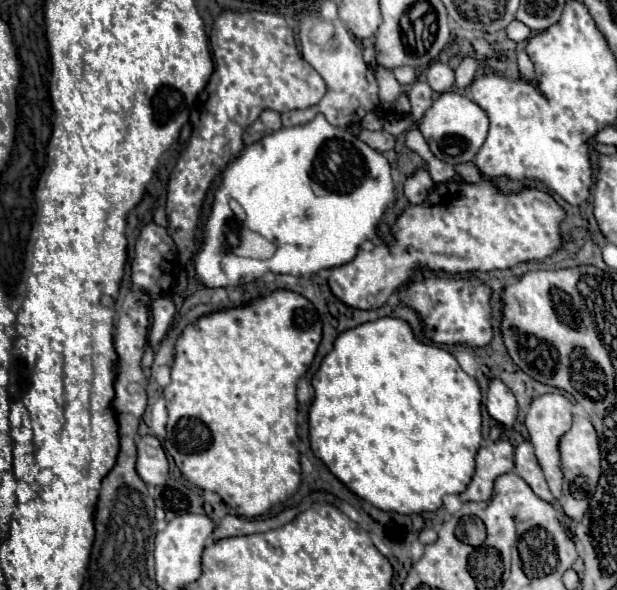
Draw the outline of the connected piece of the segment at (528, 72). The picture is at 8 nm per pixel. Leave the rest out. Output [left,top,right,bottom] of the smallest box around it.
[516,50,534,80]

